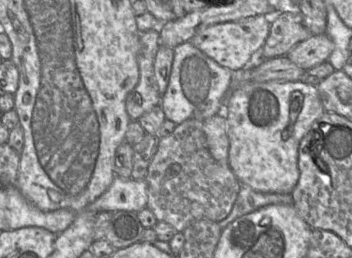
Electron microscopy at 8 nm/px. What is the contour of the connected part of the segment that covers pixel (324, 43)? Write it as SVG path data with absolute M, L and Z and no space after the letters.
M323 33L312 35L298 43L286 56L303 70L308 70L328 61L333 50L332 39L326 33Z

